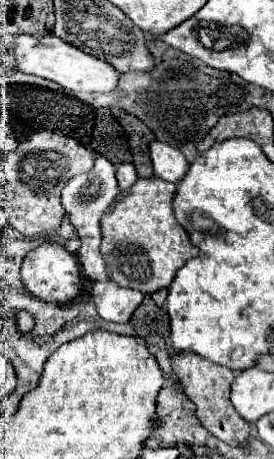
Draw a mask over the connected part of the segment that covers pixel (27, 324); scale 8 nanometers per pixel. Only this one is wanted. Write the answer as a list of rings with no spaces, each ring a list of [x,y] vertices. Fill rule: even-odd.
[[[20,311],[16,317],[16,325],[18,325],[20,333],[28,333],[34,327],[34,317],[28,311]]]

